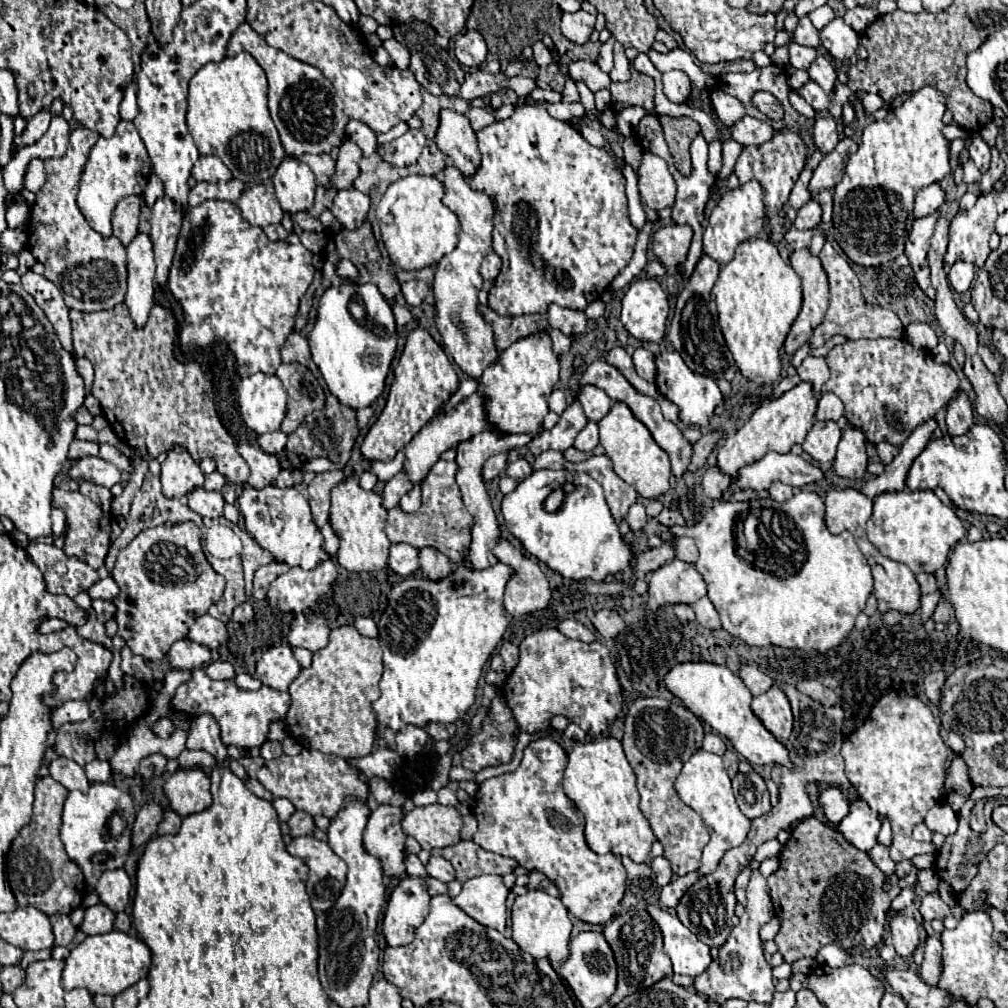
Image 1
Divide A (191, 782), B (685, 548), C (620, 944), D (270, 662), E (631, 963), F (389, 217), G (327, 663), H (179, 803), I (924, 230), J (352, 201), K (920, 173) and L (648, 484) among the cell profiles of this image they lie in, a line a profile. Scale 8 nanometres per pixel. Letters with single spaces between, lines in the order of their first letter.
A H
B
C E
D
F
G
I
J
K
L

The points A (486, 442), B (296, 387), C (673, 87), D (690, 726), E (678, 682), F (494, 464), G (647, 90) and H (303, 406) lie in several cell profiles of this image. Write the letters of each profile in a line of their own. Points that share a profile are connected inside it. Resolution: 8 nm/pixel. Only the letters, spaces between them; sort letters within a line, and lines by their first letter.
A
B H
C
D
E
F
G

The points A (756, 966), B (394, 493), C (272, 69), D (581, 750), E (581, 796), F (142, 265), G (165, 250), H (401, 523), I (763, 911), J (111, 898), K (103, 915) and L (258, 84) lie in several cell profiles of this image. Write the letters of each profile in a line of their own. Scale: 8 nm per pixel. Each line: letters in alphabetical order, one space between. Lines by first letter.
A I
B
C
D E
F
G
H
J
K
L

